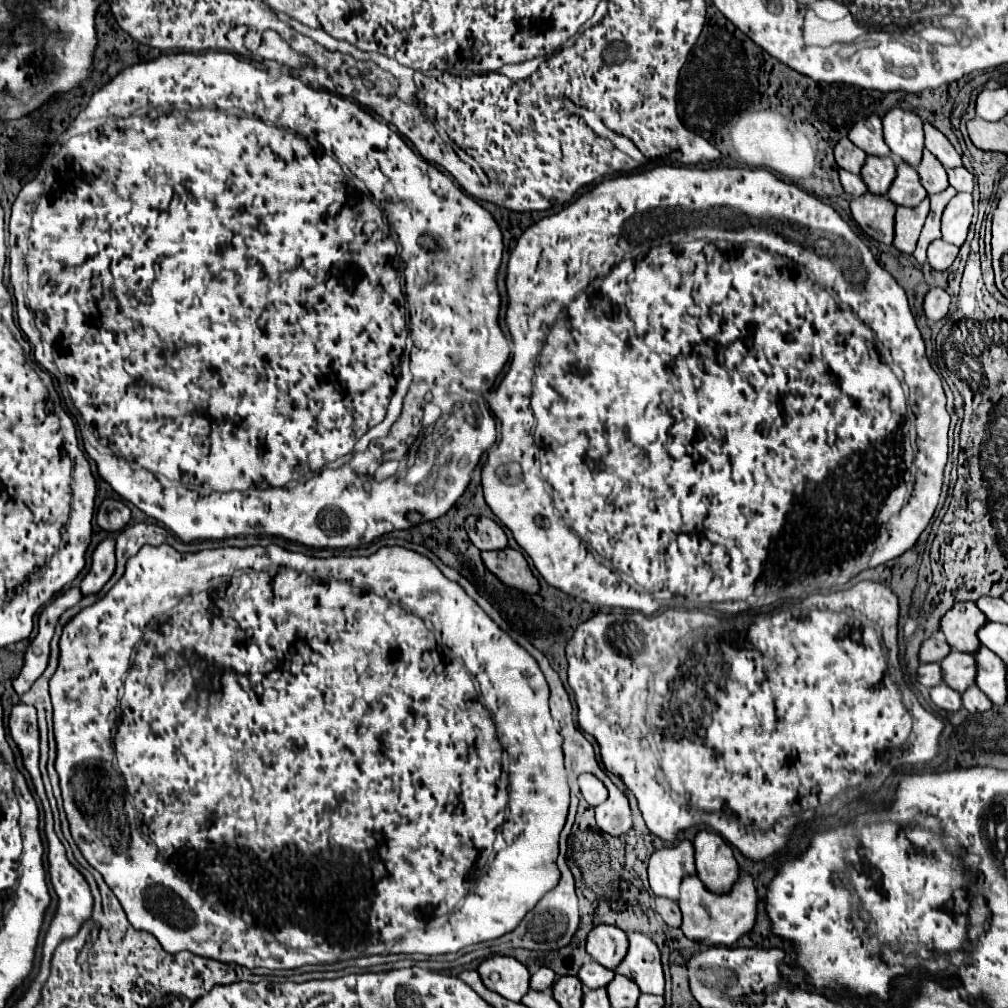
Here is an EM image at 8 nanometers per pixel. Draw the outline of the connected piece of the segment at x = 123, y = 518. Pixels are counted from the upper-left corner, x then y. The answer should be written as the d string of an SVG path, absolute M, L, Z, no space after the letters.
M104 499L96 513L96 523L110 533L122 531L130 523L130 519L132 519L130 509L126 507L124 501L118 499Z

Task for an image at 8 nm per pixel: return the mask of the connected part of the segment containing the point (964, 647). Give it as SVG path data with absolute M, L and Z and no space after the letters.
M974 601L956 603L944 617L942 617L942 633L946 635L948 643L964 653L978 651L978 629L986 625L986 615L976 607Z

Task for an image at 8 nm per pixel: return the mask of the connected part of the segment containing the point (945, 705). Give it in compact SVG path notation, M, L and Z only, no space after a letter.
M946 683L932 687L930 697L944 711L960 711L962 709L962 695L958 691L954 691L952 687L948 687Z

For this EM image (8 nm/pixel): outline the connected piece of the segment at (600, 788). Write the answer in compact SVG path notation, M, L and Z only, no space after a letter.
M582 773L582 775L578 777L578 783L580 783L582 797L588 801L588 805L596 807L596 805L600 805L600 803L606 801L608 791L606 791L604 783L598 781L594 775L590 775L590 773Z

